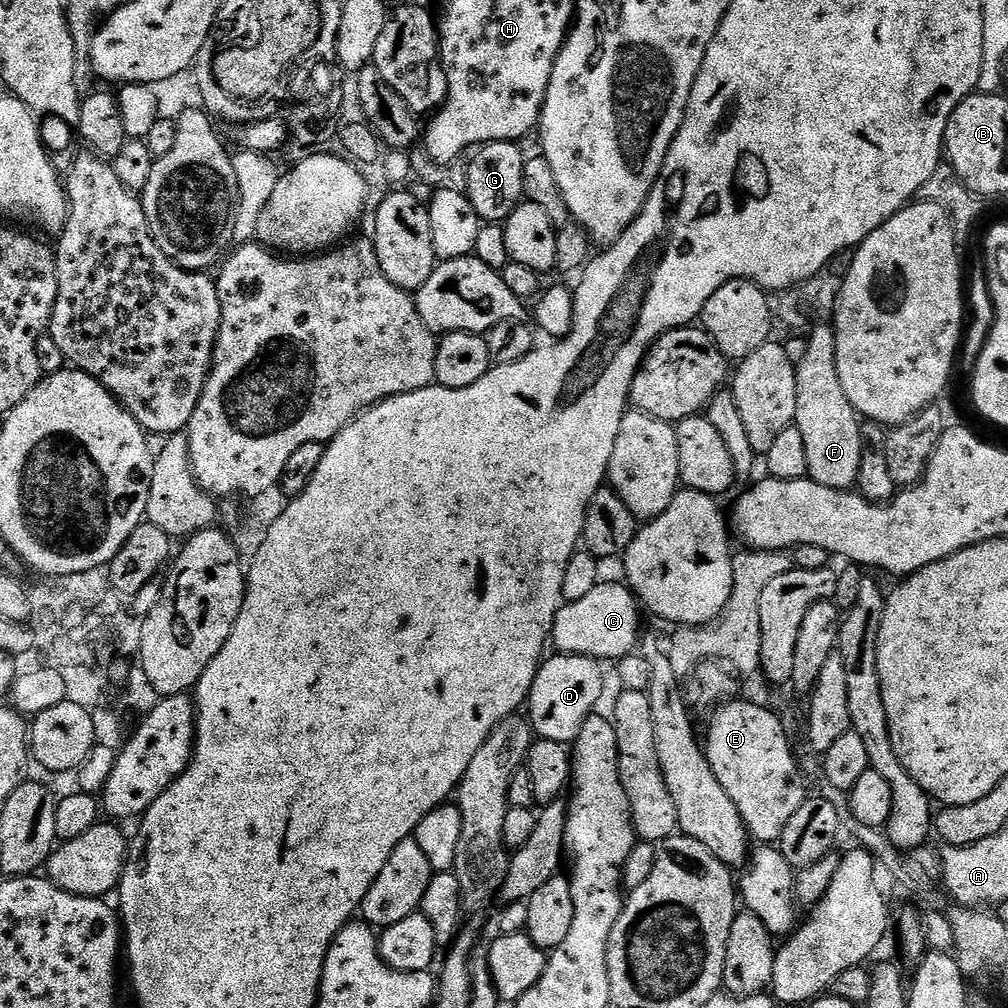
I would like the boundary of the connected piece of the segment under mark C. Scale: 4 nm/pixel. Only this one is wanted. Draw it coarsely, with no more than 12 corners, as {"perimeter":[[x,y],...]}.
{"perimeter":[[627,583],[567,601],[551,643],[619,662],[637,651],[641,605]]}

